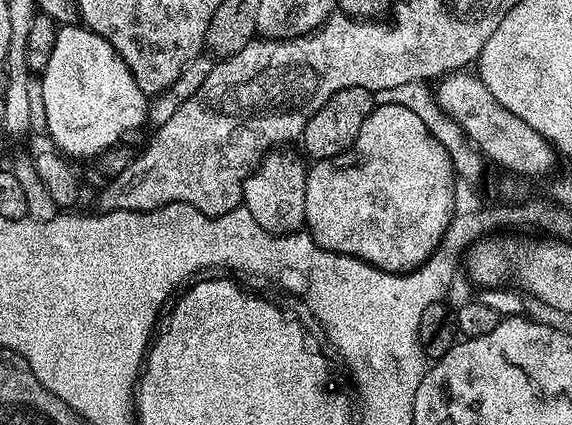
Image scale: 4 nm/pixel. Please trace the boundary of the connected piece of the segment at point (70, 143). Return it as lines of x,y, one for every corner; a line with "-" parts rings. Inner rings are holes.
79,24
63,26
57,32
54,52
50,54
50,63
46,63
42,70
39,83
42,103
46,103
47,136
52,137
51,144
69,158
77,159
83,153
103,154
109,147
121,144
120,136
127,129
136,129
148,121
150,101
138,87
130,67
126,67
124,60
117,55
114,47
110,47
110,43
106,43
106,39

